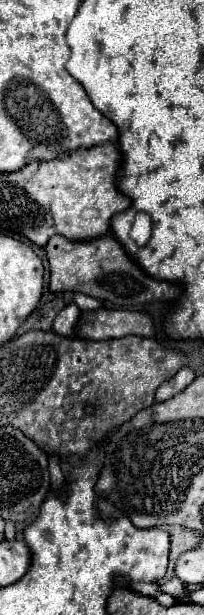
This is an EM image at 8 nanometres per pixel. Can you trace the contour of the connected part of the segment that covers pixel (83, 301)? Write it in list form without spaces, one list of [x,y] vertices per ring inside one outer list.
[[[76,294],[76,296],[74,296],[74,300],[76,300],[76,306],[78,306],[82,312],[96,310],[96,308],[100,308],[100,306],[102,306],[102,302],[100,302],[100,300],[96,300],[96,298],[92,298],[92,296],[86,296],[86,294]]]

